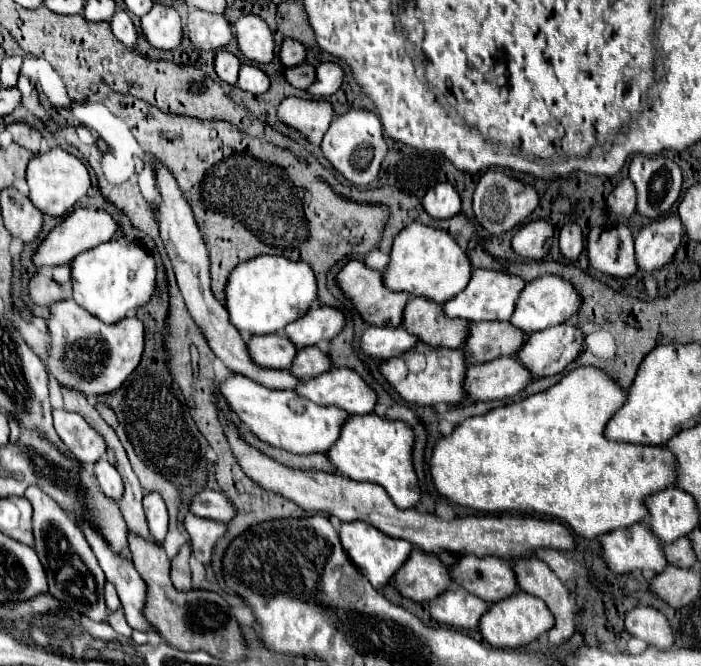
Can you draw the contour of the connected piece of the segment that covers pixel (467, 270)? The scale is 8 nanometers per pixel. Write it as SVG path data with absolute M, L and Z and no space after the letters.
M419 222L409 224L393 240L389 264L383 270L383 284L393 292L407 292L411 296L423 296L437 304L445 304L467 286L471 278L471 262L467 254L445 230L435 230Z

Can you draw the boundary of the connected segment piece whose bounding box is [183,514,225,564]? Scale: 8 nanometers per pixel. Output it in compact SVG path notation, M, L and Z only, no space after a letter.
M185 514L183 526L189 534L189 546L191 546L193 556L201 564L209 564L213 544L221 538L221 534L225 530L225 524L215 524L213 520L199 520L199 516Z

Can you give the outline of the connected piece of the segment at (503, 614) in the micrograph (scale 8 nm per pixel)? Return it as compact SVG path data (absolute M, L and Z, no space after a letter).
M515 592L507 600L491 604L479 620L479 632L483 640L495 648L527 646L533 640L537 640L543 632L547 632L547 628L551 628L551 612L547 612L543 600L535 596L527 596L527 592Z

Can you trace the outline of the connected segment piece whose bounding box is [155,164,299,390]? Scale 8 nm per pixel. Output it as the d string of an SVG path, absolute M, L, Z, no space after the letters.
M163 164L155 166L157 172L157 186L161 192L161 206L159 206L159 230L161 230L161 240L163 246L169 254L175 278L177 278L177 286L183 294L185 306L191 314L191 318L195 320L197 328L201 330L201 334L205 336L209 348L215 352L217 358L221 358L221 362L237 374L249 376L269 388L279 388L279 390L293 390L295 384L299 384L299 380L295 380L295 376L291 376L287 370L267 370L267 368L255 368L255 364L251 364L251 358L247 356L245 350L245 342L241 340L239 332L235 332L235 328L231 328L231 322L227 320L227 310L223 308L221 302L215 300L211 288L209 288L209 258L207 258L207 248L203 242L203 236L195 224L193 212L189 208L189 204L185 202L183 194L179 192L179 186L175 184L175 178L171 176L171 172L167 172L167 168Z

